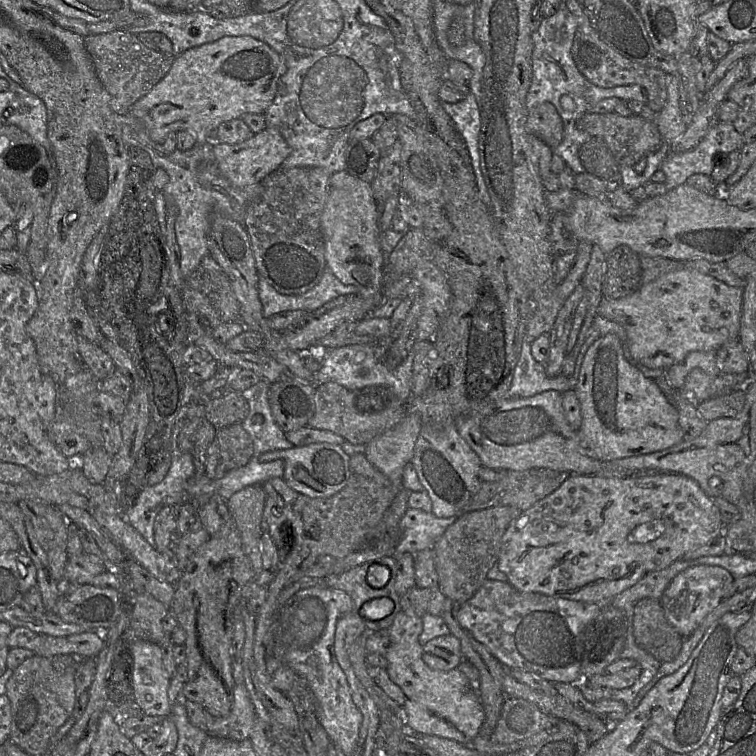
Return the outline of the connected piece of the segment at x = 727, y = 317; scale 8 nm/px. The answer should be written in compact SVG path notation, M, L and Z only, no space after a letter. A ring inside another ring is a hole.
M684 268L668 272L656 280L640 286L630 295L619 299L602 297L597 315L618 323L625 331L626 358L634 365L649 369L667 369L694 351L713 351L725 343L739 339L743 288L725 284L711 276Z

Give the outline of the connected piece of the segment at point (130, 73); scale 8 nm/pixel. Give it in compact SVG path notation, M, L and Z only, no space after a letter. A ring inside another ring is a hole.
M126 30L88 35L85 47L99 81L110 95L110 108L118 115L129 113L131 106L167 74L175 58L175 55L165 55L148 48L137 35Z

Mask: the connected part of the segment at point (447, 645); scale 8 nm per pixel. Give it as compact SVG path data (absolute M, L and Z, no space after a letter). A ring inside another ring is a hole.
M452 634L433 638L422 647L422 659L434 670L456 669L464 660L460 640Z

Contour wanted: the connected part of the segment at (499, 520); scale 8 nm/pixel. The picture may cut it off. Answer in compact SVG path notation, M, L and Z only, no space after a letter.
M497 506L461 514L434 546L438 588L443 595L462 605L487 579L488 571L497 563L501 538L521 511L511 506Z

